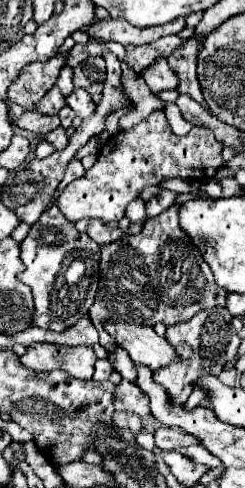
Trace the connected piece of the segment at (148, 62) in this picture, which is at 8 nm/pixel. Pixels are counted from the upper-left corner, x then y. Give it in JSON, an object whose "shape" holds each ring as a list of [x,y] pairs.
{"shape":[[[168,35],[168,37],[162,37],[158,41],[148,43],[148,45],[138,45],[138,47],[128,45],[124,61],[140,75],[148,67],[152,67],[160,57],[166,59],[174,49],[182,47],[182,43],[184,43],[184,39],[180,39],[178,35]]]}

